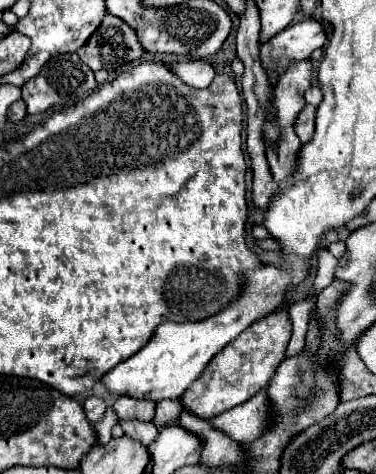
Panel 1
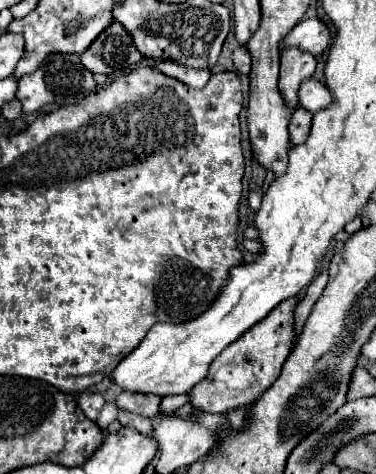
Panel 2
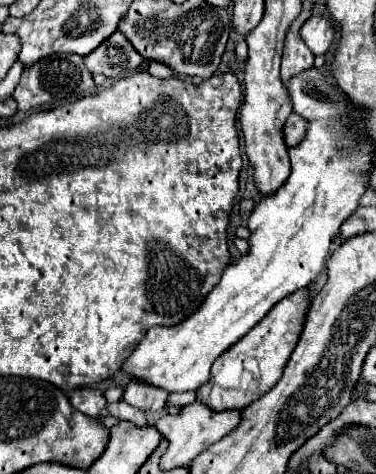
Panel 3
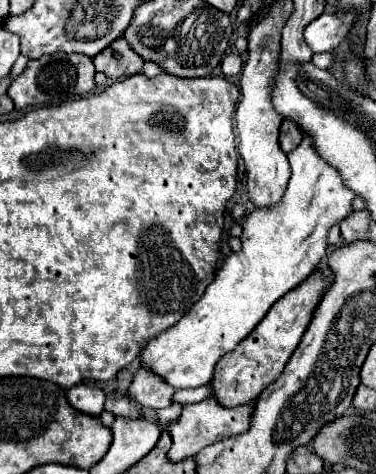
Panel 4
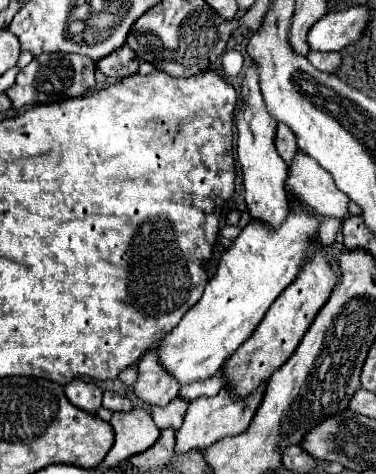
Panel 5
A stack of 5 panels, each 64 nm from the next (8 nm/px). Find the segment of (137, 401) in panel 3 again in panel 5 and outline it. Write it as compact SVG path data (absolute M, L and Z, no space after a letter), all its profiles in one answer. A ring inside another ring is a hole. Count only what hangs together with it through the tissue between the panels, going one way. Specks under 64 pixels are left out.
M152 350L138 362L138 380L132 390L142 402L150 406L164 406L178 396L180 384L164 368L160 368L158 354Z

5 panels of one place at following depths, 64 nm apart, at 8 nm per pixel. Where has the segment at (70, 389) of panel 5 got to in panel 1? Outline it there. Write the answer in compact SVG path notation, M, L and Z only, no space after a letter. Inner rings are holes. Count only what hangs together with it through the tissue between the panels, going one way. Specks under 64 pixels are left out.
M88 398L84 402L84 412L86 412L86 418L92 420L90 424L96 424L106 412L106 402L102 398Z

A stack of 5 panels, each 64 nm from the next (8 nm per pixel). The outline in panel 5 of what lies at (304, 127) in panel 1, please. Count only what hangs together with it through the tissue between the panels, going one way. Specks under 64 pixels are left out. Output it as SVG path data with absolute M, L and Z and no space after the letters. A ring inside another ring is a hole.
M278 124L276 150L278 150L278 154L286 160L286 164L290 164L290 162L292 162L292 158L294 158L294 154L298 152L296 136L294 136L294 132L292 132L286 124Z

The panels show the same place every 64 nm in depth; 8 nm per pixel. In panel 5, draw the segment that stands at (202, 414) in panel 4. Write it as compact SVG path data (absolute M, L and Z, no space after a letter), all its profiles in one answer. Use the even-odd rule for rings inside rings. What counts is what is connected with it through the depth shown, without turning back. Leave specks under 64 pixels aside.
M264 384L254 394L250 394L246 400L232 400L224 388L218 396L192 400L182 426L176 430L174 452L184 454L188 450L204 450L210 444L222 440L224 436L236 436L236 434L244 432L248 428L248 424L252 422L252 416L256 414L256 408L260 406L262 396L264 396Z

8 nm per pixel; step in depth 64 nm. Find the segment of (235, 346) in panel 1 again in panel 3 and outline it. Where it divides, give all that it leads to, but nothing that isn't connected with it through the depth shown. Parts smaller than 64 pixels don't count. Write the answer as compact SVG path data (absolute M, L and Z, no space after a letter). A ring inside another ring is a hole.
M308 290L296 292L296 296L288 296L288 300L280 300L264 316L248 336L240 338L232 348L228 348L222 356L216 358L212 364L210 380L202 384L196 390L196 400L208 404L208 408L222 412L222 410L244 410L248 404L264 396L282 376L282 370L292 354L292 350L298 344L298 336L302 332L302 324L306 318L306 310L310 304L310 294Z

